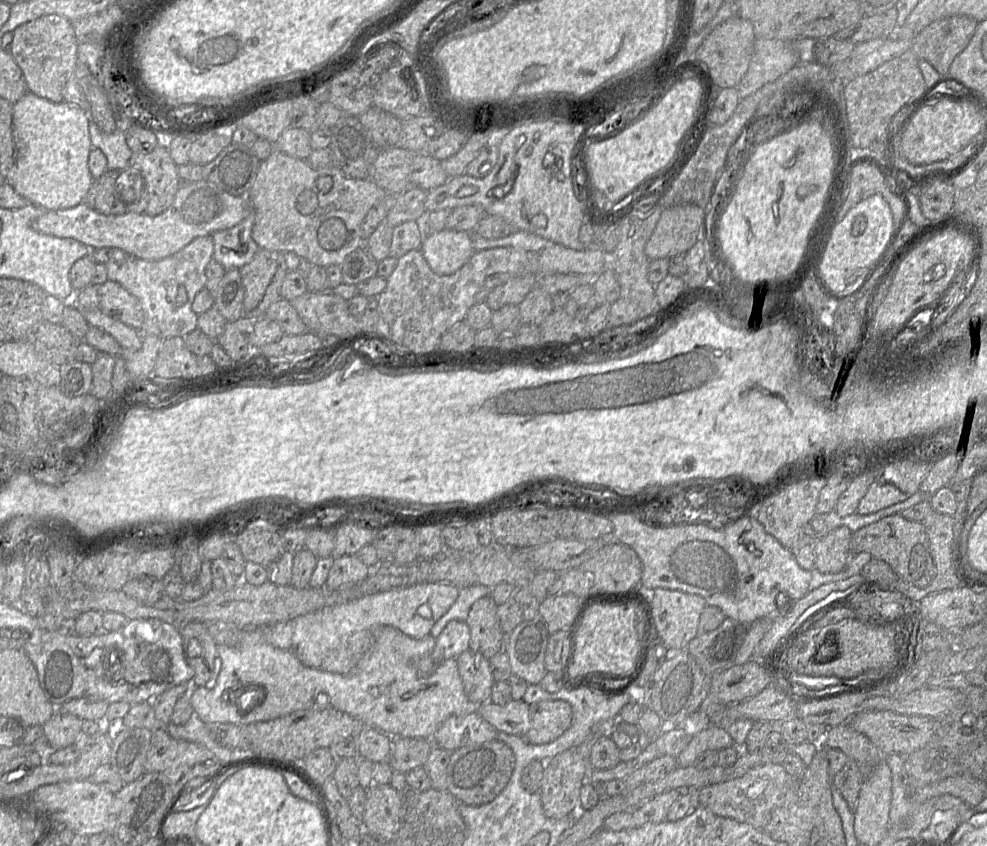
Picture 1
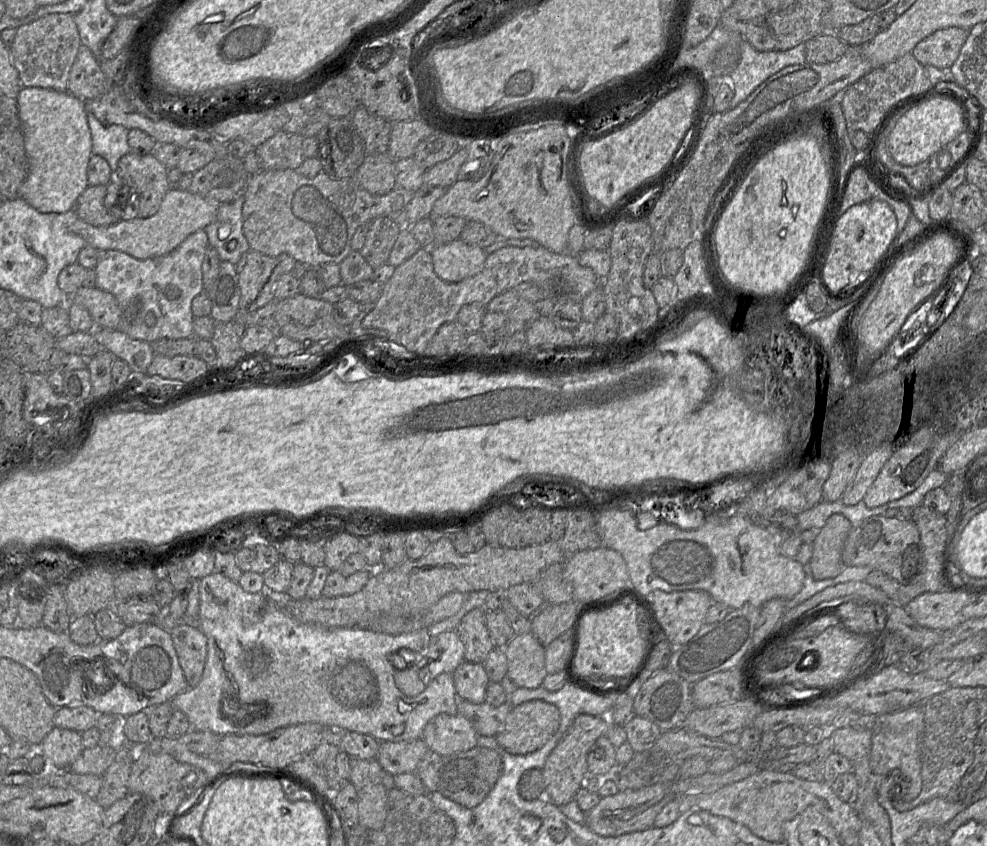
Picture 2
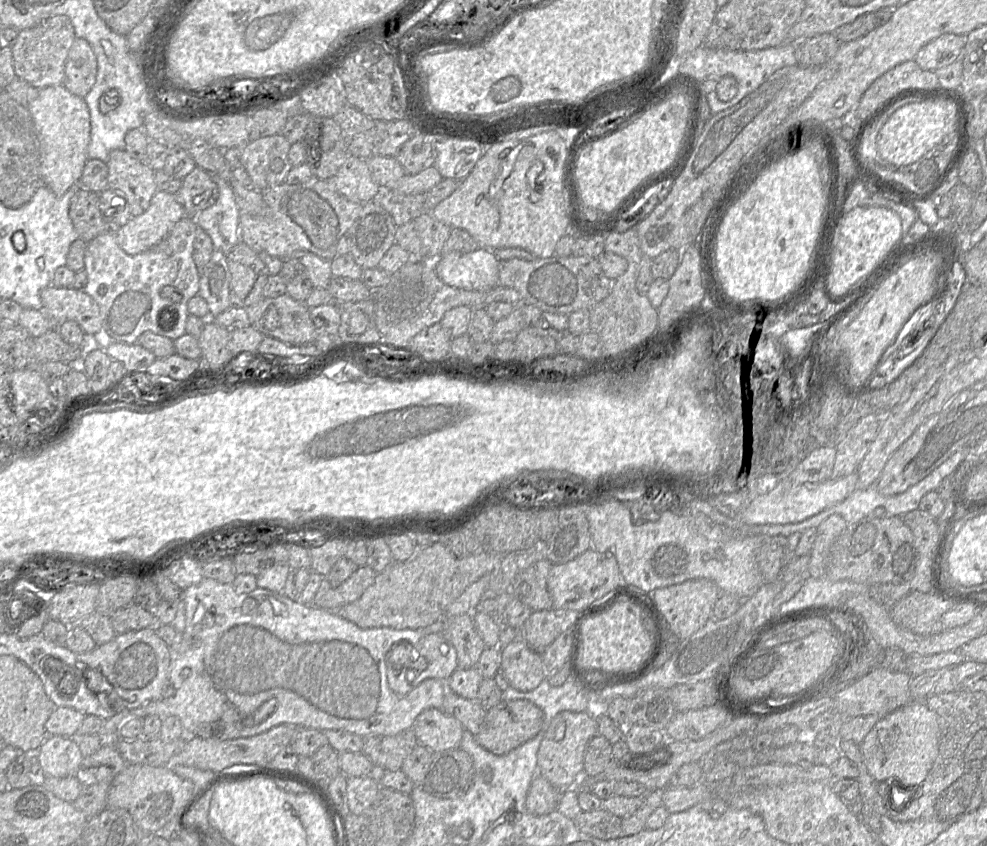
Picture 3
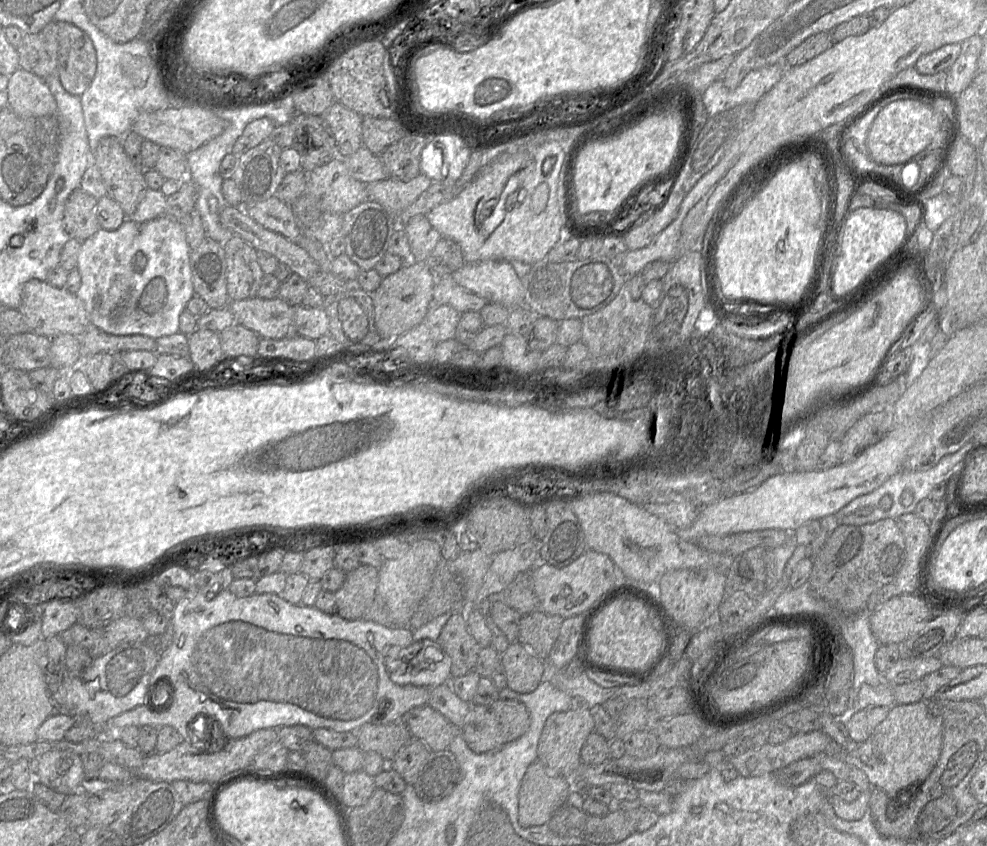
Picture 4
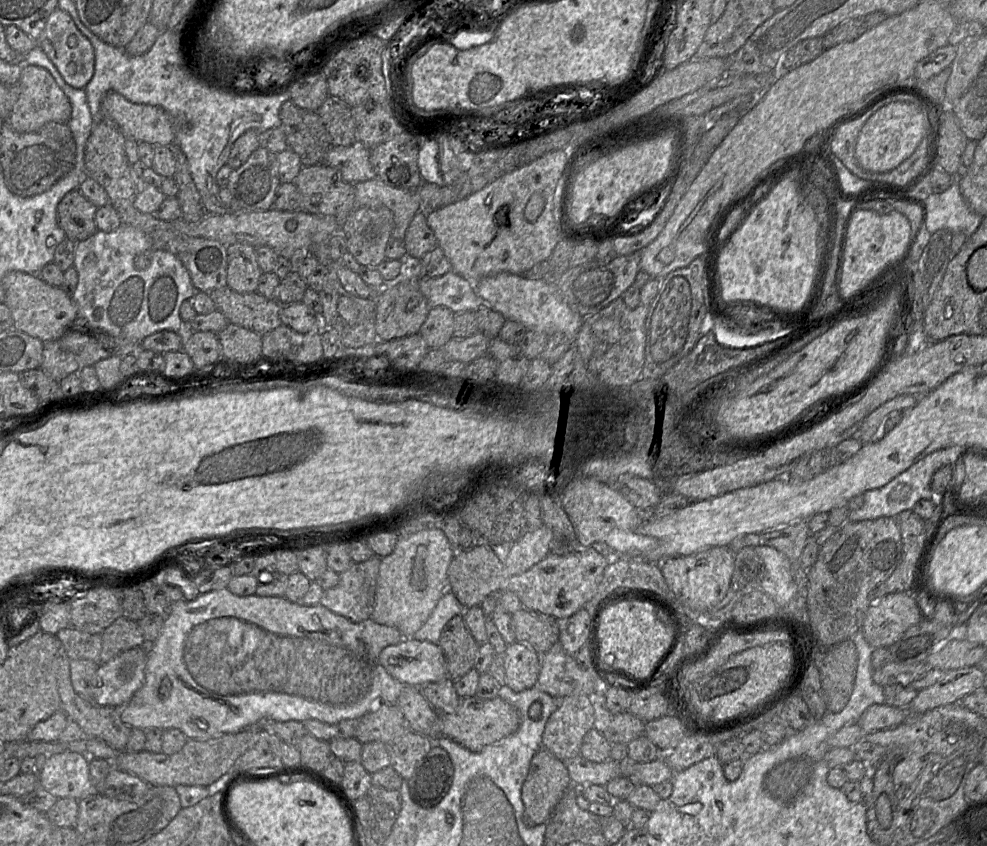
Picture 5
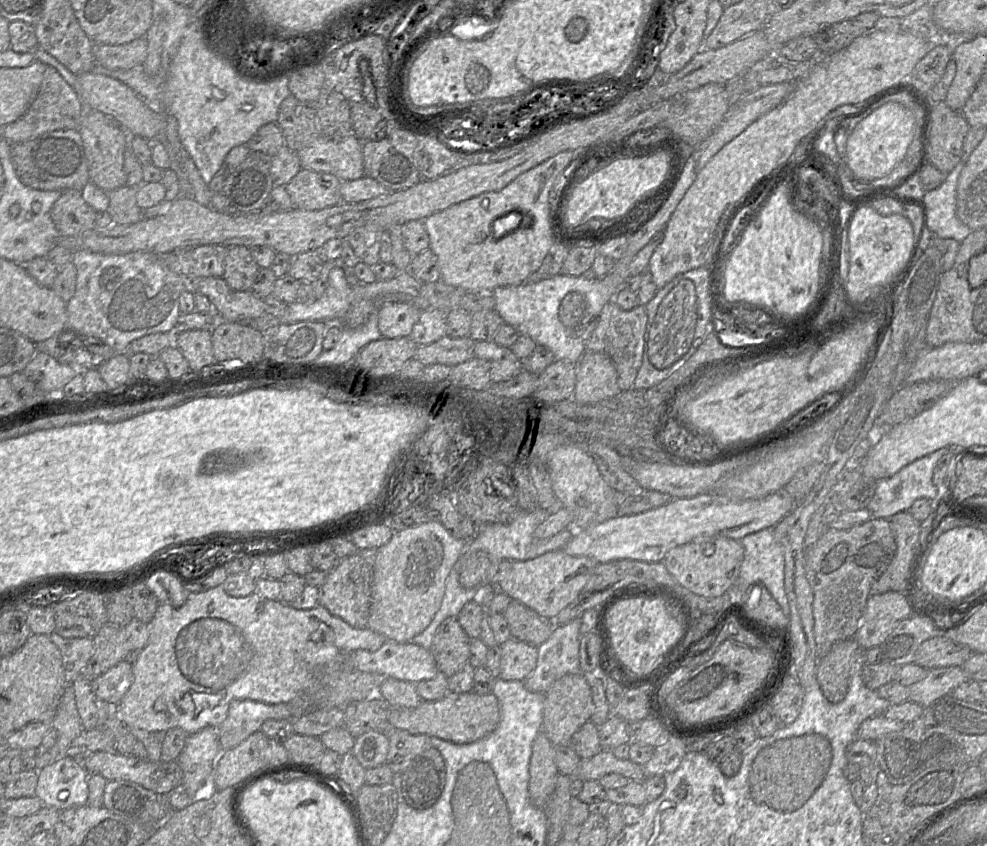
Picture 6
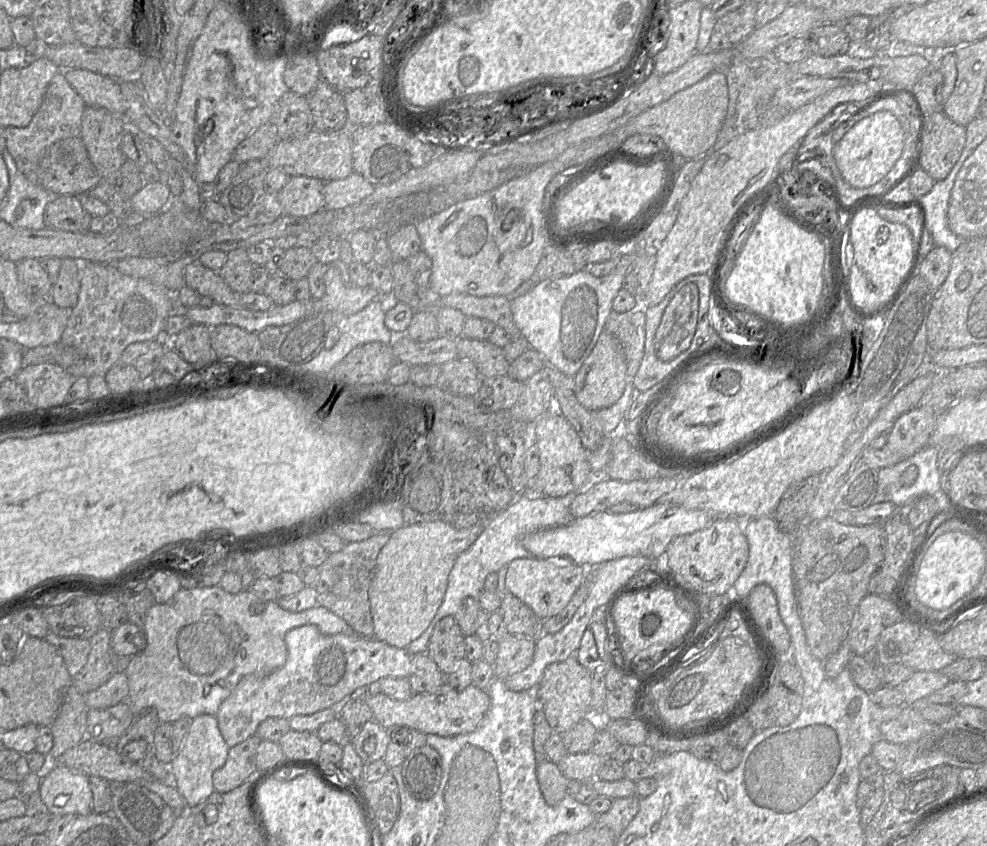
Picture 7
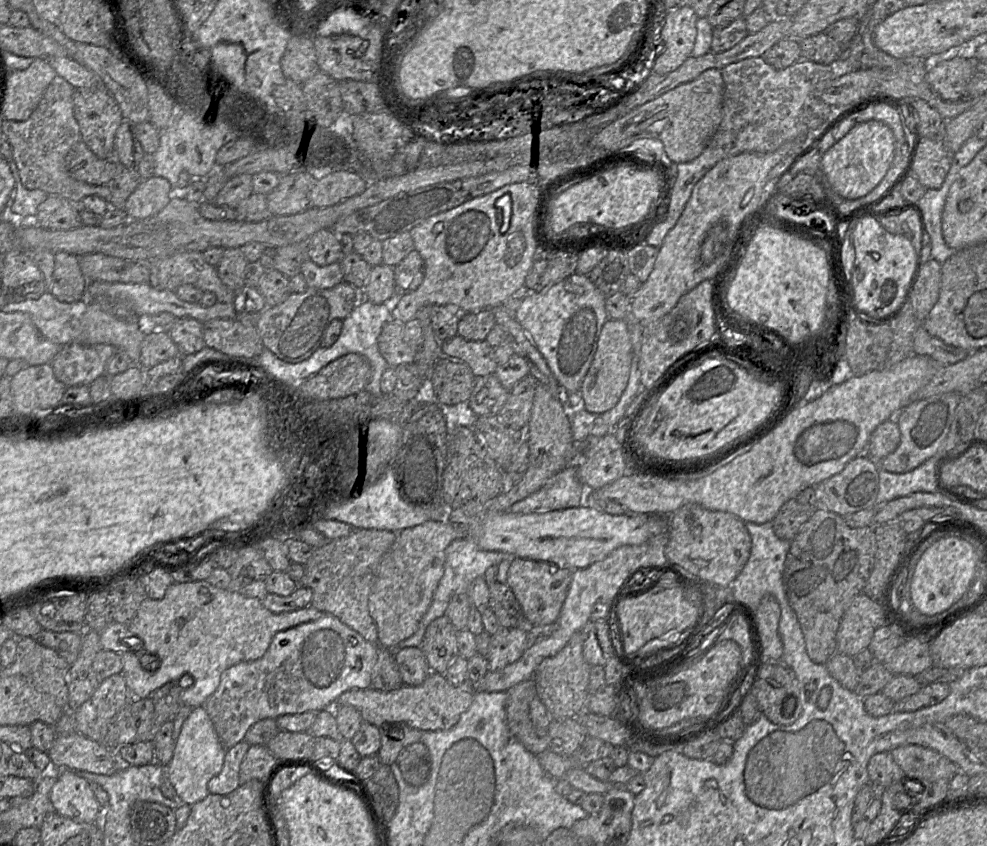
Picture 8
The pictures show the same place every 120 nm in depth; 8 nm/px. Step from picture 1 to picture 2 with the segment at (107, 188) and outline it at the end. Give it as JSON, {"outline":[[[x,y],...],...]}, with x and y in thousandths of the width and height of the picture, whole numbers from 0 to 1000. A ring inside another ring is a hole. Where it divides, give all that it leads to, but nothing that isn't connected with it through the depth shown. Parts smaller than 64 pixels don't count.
{"outline":[[[107,219],[89,220],[77,238],[79,258],[97,268],[112,267],[124,261],[105,243],[107,225]]]}

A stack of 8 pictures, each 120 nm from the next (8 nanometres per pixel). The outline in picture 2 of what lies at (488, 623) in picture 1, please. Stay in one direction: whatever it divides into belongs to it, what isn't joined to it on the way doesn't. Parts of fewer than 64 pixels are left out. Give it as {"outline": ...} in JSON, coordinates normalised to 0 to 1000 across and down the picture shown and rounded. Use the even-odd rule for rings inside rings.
{"outline":[[[489,717],[473,723],[462,746],[470,761],[470,779],[474,783],[489,784],[502,765],[496,752]]]}

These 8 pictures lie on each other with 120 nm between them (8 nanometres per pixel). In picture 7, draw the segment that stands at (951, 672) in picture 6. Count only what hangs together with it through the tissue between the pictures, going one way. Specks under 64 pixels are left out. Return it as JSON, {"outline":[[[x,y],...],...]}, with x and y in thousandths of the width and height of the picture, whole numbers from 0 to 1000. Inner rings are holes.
{"outline":[[[929,793],[911,812],[904,813],[910,813],[916,822],[917,833],[923,833],[931,827],[938,827],[941,822],[957,812],[961,806],[963,804],[954,794]]]}

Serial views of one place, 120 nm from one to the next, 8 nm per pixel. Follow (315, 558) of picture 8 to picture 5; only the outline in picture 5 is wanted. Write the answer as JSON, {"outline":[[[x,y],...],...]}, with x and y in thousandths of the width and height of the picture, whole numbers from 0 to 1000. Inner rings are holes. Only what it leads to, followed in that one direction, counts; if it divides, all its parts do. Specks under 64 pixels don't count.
{"outline":[[[379,656],[371,663],[357,665],[343,678],[339,694],[328,697],[323,714],[357,735],[375,730],[380,714],[385,661]]]}

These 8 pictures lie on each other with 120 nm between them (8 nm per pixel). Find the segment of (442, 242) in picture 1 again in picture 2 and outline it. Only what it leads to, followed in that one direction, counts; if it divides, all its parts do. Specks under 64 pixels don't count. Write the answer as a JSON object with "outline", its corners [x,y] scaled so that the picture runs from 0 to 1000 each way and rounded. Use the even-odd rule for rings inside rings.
{"outline":[[[462,283],[435,293],[442,325],[452,333],[466,333],[486,322],[491,312],[491,294]]]}

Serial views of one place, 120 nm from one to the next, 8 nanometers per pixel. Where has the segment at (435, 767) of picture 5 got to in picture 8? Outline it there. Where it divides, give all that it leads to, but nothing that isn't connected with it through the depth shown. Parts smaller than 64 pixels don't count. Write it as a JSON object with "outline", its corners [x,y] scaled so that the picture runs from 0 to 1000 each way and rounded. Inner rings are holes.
{"outline":[[[427,876],[411,882],[401,901],[408,921],[415,929],[426,930],[434,924],[438,898],[433,882]]]}

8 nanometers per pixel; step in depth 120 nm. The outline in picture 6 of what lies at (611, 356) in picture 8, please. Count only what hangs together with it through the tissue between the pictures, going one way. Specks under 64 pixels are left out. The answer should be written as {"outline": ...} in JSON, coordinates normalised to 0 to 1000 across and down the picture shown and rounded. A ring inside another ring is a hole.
{"outline":[[[593,416],[584,430],[584,455],[580,472],[587,478],[602,478],[620,470],[630,463],[625,454],[625,439],[616,420]]]}

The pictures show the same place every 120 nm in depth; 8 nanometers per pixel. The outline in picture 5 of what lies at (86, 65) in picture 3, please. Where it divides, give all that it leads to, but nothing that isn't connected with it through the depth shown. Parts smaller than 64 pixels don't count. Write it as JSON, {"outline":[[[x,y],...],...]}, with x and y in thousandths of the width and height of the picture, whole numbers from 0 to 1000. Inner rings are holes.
{"outline":[[[58,8],[49,20],[47,30],[36,48],[69,100],[81,105],[87,103],[96,84],[96,59],[68,14]]]}

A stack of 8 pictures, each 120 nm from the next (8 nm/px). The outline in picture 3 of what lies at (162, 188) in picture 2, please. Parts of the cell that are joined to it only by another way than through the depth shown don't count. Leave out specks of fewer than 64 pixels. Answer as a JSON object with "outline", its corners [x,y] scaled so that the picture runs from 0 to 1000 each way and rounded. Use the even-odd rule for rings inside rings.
{"outline":[[[126,176],[111,180],[109,191],[109,222],[126,229],[133,257],[146,252],[159,227],[156,203]]]}

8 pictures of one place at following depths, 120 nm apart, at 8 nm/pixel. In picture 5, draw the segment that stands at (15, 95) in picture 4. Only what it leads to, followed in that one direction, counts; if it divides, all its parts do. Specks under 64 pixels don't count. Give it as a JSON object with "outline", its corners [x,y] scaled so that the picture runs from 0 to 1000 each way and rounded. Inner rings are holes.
{"outline":[[[31,76],[25,77],[18,102],[18,116],[7,138],[8,145],[16,155],[28,157],[36,155],[48,144],[69,144],[73,131],[71,119],[49,83]]]}

